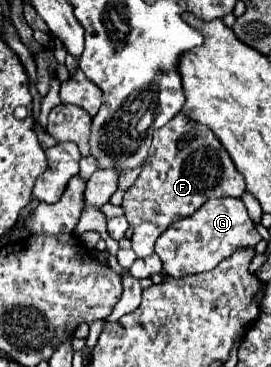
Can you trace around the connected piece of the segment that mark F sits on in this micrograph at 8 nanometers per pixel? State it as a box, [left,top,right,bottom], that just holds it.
[122,114,246,258]

